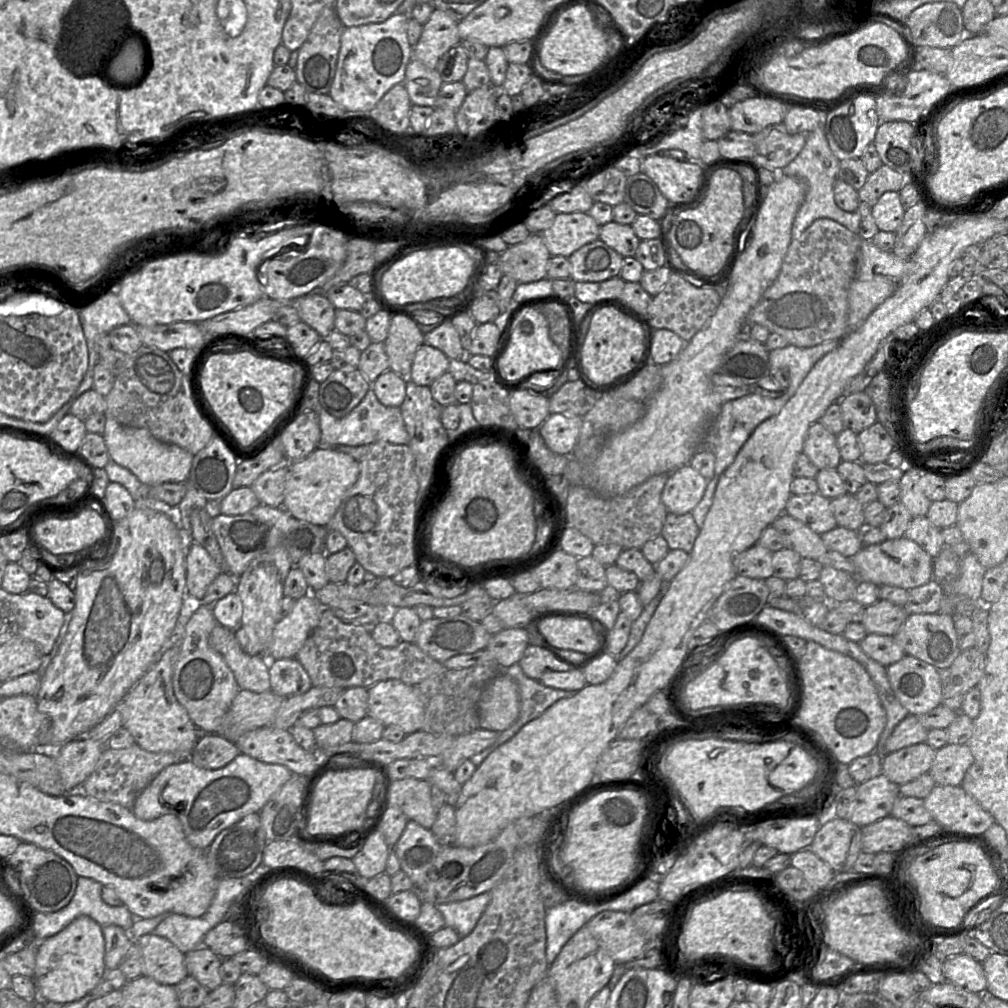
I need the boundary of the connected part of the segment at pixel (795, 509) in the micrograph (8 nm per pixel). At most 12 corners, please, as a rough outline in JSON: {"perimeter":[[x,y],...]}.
{"perimeter":[[791,495],[785,513],[819,535],[838,526],[831,499]]}

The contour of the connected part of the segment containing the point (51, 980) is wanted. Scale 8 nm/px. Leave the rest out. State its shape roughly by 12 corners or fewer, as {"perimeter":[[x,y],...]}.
{"perimeter":[[81,915],[39,946],[42,1001],[89,994],[106,966],[103,927]]}

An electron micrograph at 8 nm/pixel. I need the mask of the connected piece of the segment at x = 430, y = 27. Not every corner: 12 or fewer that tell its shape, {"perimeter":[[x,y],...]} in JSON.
{"perimeter":[[434,9],[413,58],[435,69],[460,43],[458,22]]}

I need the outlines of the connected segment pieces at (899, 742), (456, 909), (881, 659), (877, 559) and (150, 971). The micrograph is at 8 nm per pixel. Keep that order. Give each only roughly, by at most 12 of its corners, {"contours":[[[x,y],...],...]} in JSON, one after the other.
{"contours":[[[917,715],[895,726],[884,751],[926,742],[928,730]],[[490,892],[436,905],[445,926],[469,935],[490,902]],[[868,634],[859,644],[885,667],[906,656],[895,636]],[[906,536],[863,546],[860,582],[911,590],[934,558]],[[150,933],[133,942],[144,976],[176,985],[188,976],[185,954]]]}

